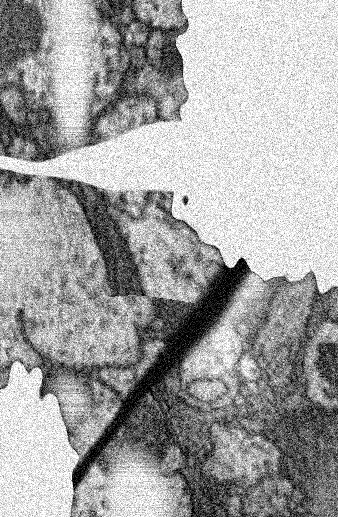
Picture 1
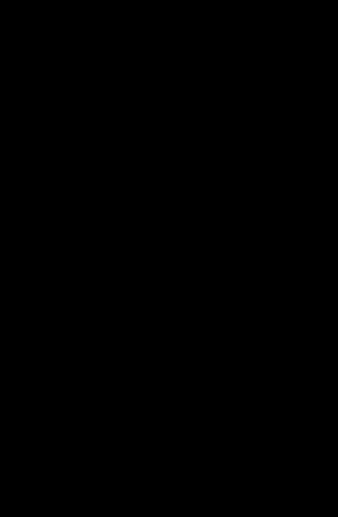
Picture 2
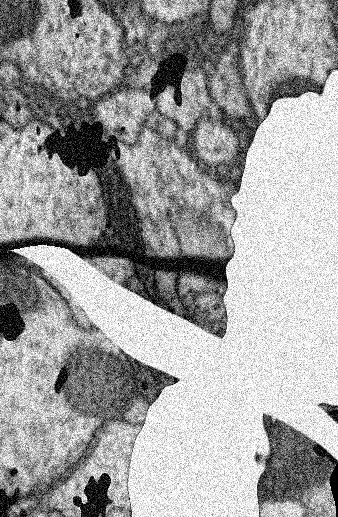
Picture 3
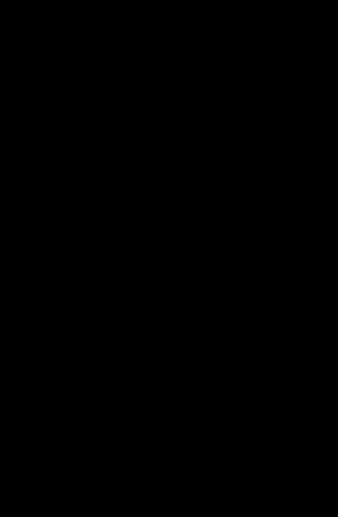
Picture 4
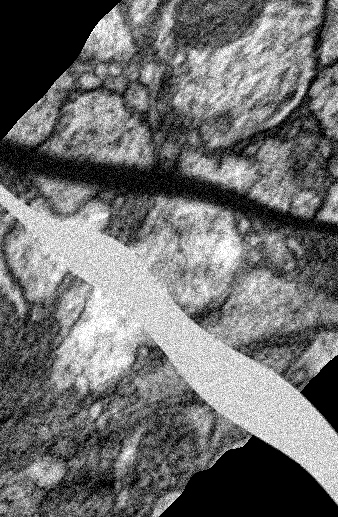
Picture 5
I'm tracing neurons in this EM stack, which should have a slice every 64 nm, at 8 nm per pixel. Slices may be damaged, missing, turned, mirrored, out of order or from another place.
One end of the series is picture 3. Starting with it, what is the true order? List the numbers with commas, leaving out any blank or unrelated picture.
3, 1, 5

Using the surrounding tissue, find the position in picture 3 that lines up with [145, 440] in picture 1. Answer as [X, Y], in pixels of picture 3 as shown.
[107, 385]

